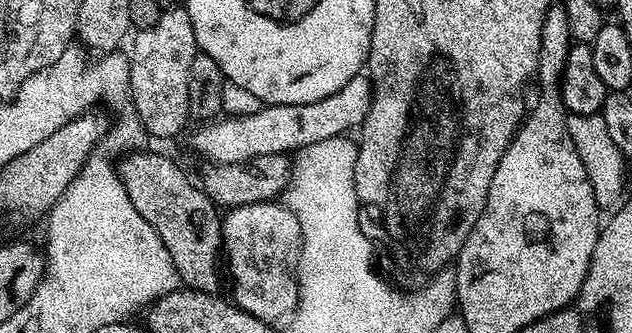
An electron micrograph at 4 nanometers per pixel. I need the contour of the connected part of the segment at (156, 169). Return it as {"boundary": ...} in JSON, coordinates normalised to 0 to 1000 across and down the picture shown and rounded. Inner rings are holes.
{"boundary":[[[210,456],[187,495],[206,610],[212,610],[218,646],[244,682],[263,754],[269,754],[269,778],[275,778],[286,847],[299,868],[342,880],[342,829],[351,820],[354,745],[350,631],[323,583],[321,565],[312,547],[309,556],[269,474],[253,459],[228,456]]]}

